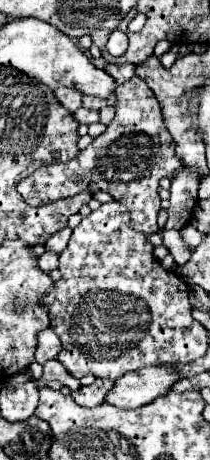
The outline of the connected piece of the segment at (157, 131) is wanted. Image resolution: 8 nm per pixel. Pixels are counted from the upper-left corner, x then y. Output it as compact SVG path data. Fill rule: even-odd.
M139 77L129 79L115 91L115 119L103 135L79 153L69 163L39 167L33 175L19 183L19 193L27 205L39 207L57 199L73 197L81 191L107 191L115 201L127 205L131 211L131 223L135 231L157 233L157 213L161 199L157 195L159 179L173 177L183 163L175 153L175 141L167 127L163 127L163 115L159 101L147 83Z

